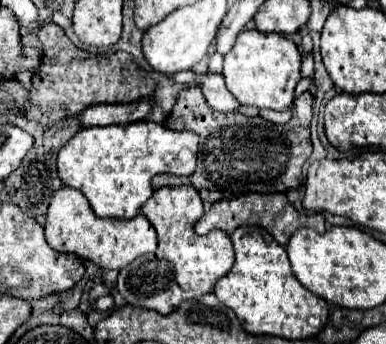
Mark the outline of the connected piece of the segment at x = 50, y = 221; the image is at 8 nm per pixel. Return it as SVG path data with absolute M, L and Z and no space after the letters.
M63 186L53 196L49 210L47 210L47 222L45 222L45 238L51 248L59 252L71 252L77 254L83 260L91 260L99 268L111 268L121 270L123 266L131 264L135 258L149 254L157 250L157 234L151 222L145 220L143 214L131 218L131 220L103 220L97 218L87 202L87 198L69 186Z

